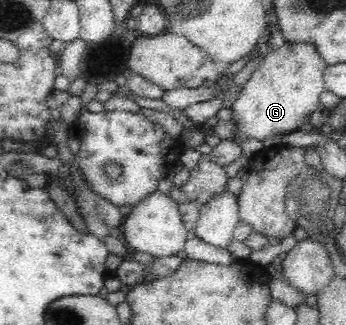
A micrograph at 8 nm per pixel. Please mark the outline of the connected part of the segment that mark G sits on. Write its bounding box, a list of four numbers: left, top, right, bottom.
[229,42,326,144]

